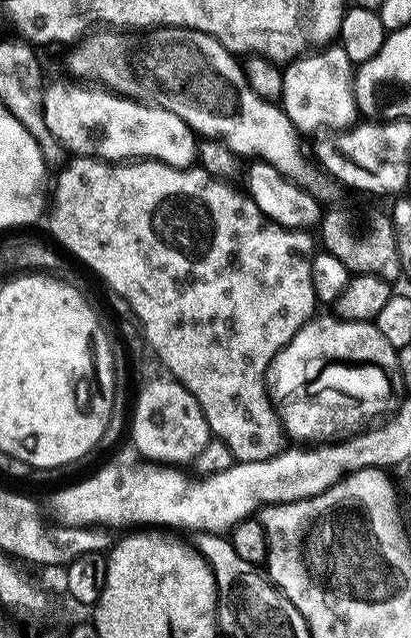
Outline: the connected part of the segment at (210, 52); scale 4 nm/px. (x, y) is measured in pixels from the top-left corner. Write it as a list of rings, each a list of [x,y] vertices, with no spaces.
[[[154,27],[148,32],[149,51],[141,55],[140,75],[133,64],[133,50],[136,49],[137,43],[129,36],[132,34],[122,33],[117,29],[102,31],[105,31],[102,35],[86,34],[73,47],[78,46],[69,59],[69,67],[78,75],[78,80],[94,79],[97,82],[94,84],[122,97],[132,97],[175,113],[175,117],[183,120],[198,136],[226,143],[239,157],[253,155],[249,157],[269,163],[280,175],[292,179],[298,187],[306,188],[318,201],[326,201],[325,199],[331,198],[339,190],[338,184],[332,178],[321,179],[322,172],[319,167],[317,172],[316,165],[305,160],[305,155],[301,152],[302,136],[287,117],[287,113],[278,104],[263,101],[253,92],[251,85],[245,80],[244,66],[235,58],[234,52],[228,51],[218,39],[190,27]]]

